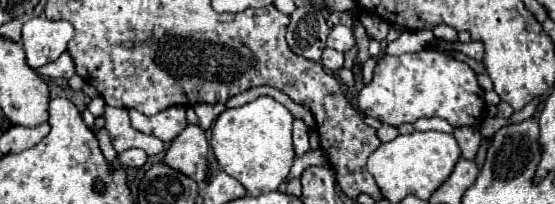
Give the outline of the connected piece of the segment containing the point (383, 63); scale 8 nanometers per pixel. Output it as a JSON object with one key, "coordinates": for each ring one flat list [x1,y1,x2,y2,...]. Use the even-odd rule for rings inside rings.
{"coordinates":[[425,47,423,51,405,53,399,57,383,55,375,65,373,79,367,85,363,85,363,89,359,91,357,105,365,115,375,117,381,123,387,123,393,127,399,127,401,123,415,123,421,117,433,117,433,115,449,121,453,127,479,127,483,121,483,113,485,113,483,93,485,91,477,83,475,71,467,63,435,47]]}

